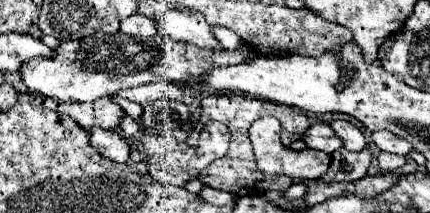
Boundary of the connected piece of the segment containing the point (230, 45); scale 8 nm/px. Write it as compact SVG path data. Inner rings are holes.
M211 27L211 33L213 33L213 37L215 37L225 49L237 49L237 47L243 45L241 39L239 39L233 31L229 31L229 29L225 29L225 27Z

